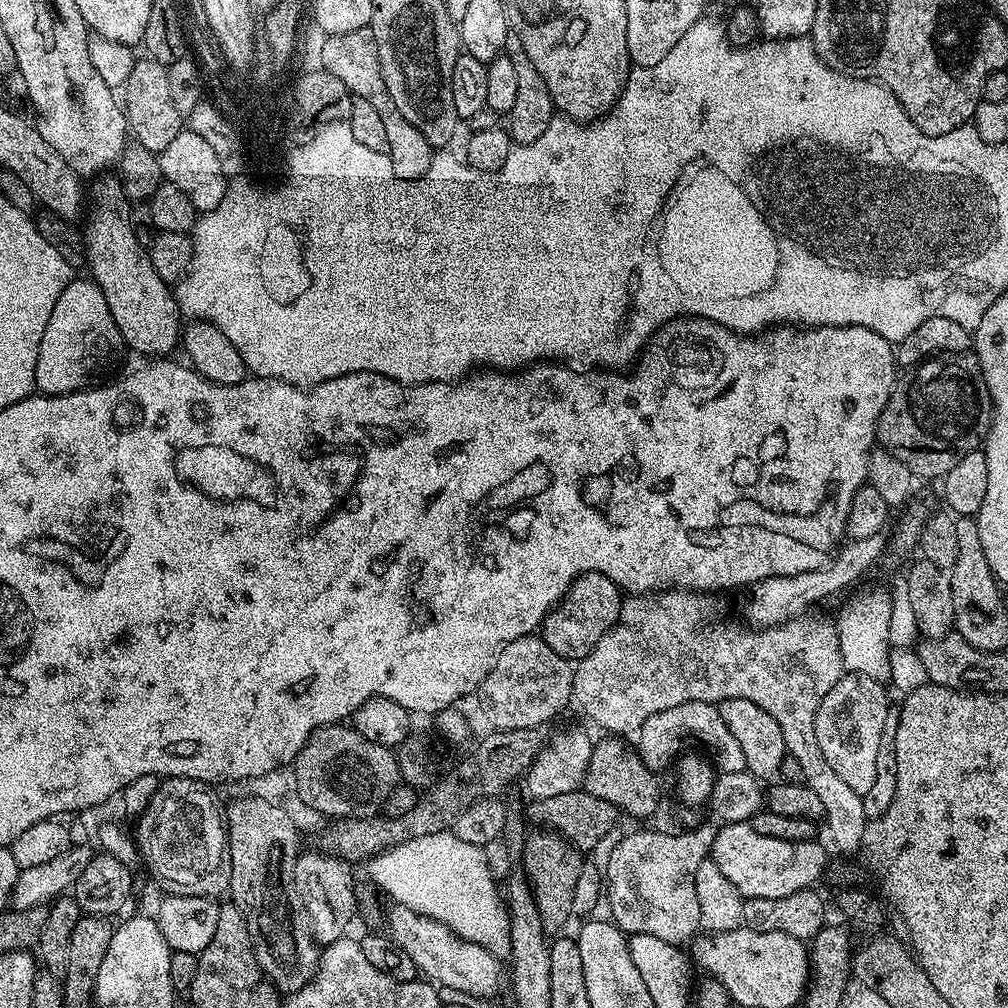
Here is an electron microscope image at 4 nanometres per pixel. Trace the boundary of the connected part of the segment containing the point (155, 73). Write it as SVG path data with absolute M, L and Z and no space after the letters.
M151 58L137 59L130 70L128 82L122 89L122 111L131 139L152 153L164 152L182 131L182 114L170 95L167 67Z

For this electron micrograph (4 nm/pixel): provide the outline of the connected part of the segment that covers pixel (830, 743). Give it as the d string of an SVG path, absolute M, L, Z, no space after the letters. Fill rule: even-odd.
M845 674L832 687L830 694L822 698L822 706L818 706L818 714L814 718L814 734L818 738L818 746L826 762L830 762L830 770L834 770L834 774L838 774L838 778L842 778L842 782L846 782L846 786L854 790L854 794L863 797L878 774L878 746L882 742L884 723L890 714L888 696L884 689L885 685L874 678Z

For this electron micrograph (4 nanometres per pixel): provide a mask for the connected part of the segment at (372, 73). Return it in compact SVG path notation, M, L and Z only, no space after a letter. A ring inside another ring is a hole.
M371 27L350 30L350 34L325 35L324 45L320 48L320 60L324 71L334 74L338 82L345 84L356 96L366 98L378 114L382 114L382 123L386 125L386 139L390 141L387 155L392 163L394 174L403 180L417 180L430 170L430 162L434 149L430 142L417 128L410 126L402 114L398 114L398 106L390 98L386 90L386 82L382 82L382 62L378 58L378 42L374 38Z

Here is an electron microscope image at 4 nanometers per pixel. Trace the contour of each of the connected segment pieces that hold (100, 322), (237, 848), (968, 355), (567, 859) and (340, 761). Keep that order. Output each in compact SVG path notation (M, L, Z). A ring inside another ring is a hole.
M74 278L58 294L58 302L54 302L54 310L50 313L50 322L46 322L46 334L42 334L42 342L38 346L38 366L36 367L36 388L46 396L65 396L67 392L79 392L93 383L92 375L107 362L116 347L121 347L120 331L110 314L110 306L106 306L106 298L102 290L91 278Z
M252 796L249 800L234 801L228 812L226 808L226 824L228 857L232 863L230 900L242 914L242 918L246 918L258 966L269 982L275 984L277 992L291 994L302 990L304 984L312 981L312 976L320 966L322 948L316 943L308 911L304 909L304 903L294 882L294 862L298 855L298 833L294 822L290 822L290 814L286 814L283 803L276 801L275 804L272 800Z
M972 350L959 353L958 359L928 358L915 365L905 376L908 376L905 380L904 377L897 379L882 410L880 421L876 423L879 447L894 454L898 462L906 462L913 477L942 478L950 470L954 470L954 466L958 466L958 462L962 462L966 454L977 451L988 439L988 431L992 425L992 399L980 369L980 360Z
M532 830L536 832L528 832L526 839L524 841L524 851L522 853L522 859L524 859L524 869L522 869L523 875L526 877L528 885L532 888L532 893L534 894L534 906L538 906L538 918L542 918L542 926L549 933L556 934L559 933L560 927L563 926L564 923L567 922L568 919L573 919L574 909L576 907L576 903L574 902L574 889L578 887L578 874L582 874L582 866L586 862L585 857L583 856L573 845L569 844L567 840L564 839L563 836L559 836L557 832L553 832L551 830Z
M343 723L316 729L296 755L295 768L295 795L300 796L306 806L314 806L324 818L336 816L352 820L375 816L401 783L397 753L362 738L355 728Z

